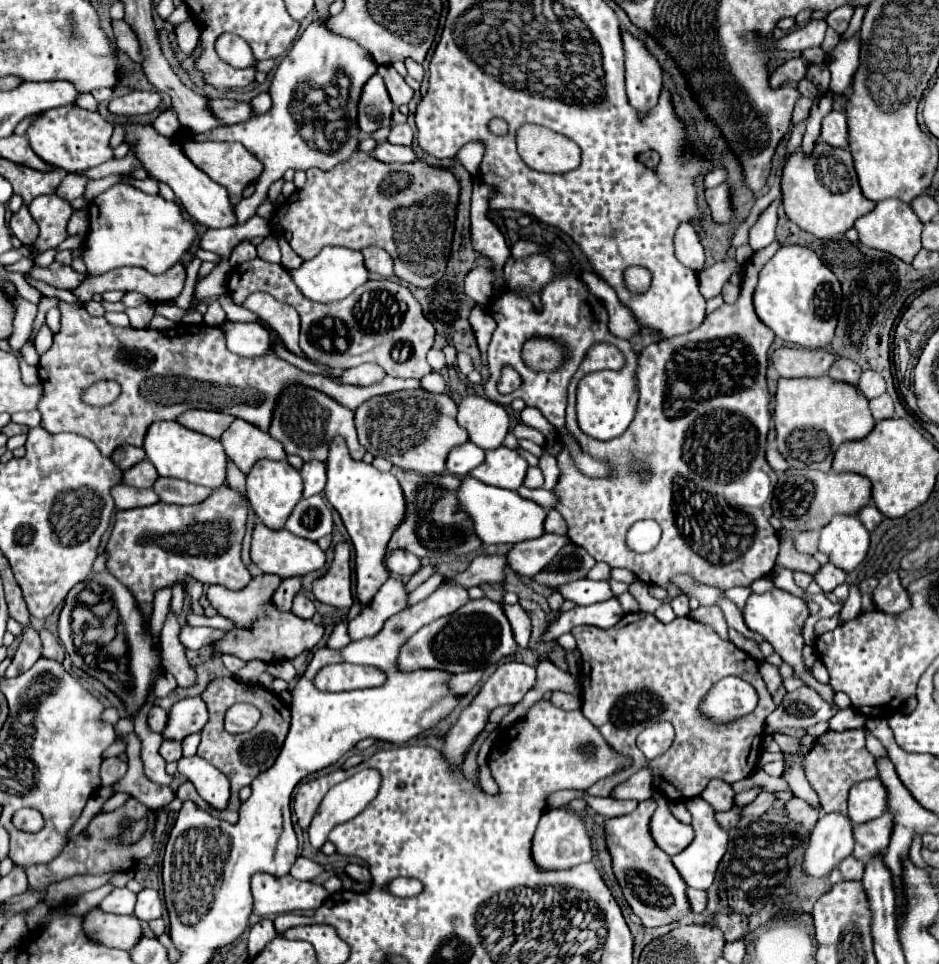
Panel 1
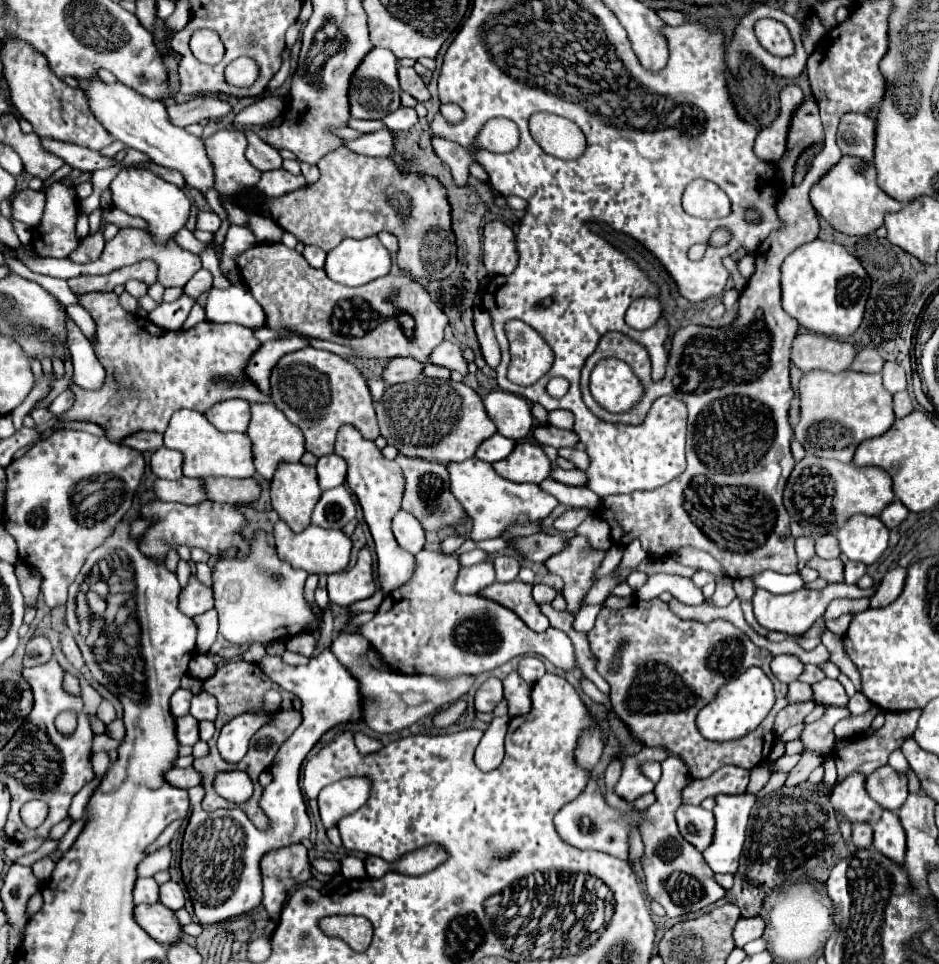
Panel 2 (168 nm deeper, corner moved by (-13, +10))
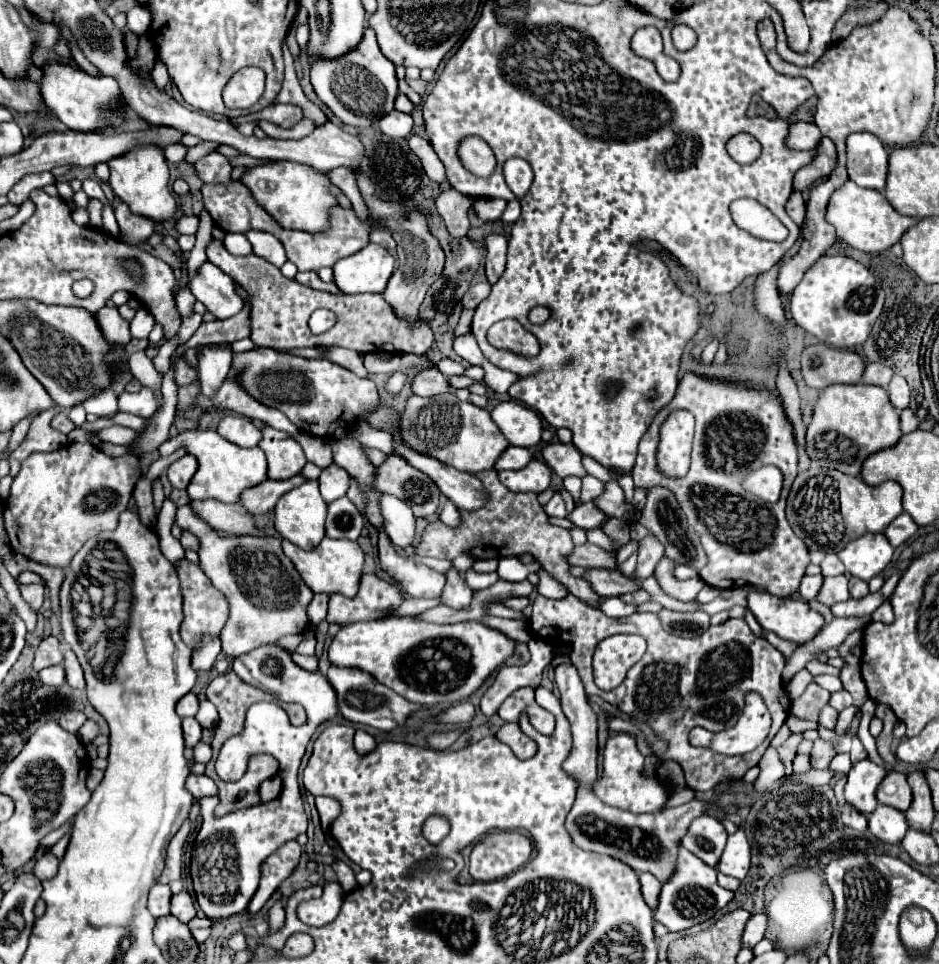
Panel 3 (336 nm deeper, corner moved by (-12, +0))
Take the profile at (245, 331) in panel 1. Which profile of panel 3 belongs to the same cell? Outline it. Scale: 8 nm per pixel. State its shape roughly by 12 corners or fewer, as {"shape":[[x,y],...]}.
{"shape":[[212,262],[192,276],[190,292],[218,320],[244,308],[234,280]]}

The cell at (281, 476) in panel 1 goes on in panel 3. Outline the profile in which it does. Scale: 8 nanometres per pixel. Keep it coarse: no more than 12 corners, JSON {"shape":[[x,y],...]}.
{"shape":[[308,480],[276,504],[276,532],[314,550],[328,504]]}

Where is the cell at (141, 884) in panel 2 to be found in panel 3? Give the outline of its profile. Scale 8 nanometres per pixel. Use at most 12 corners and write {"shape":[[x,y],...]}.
{"shape":[[156,884],[148,894],[154,918],[170,914],[170,886]]}

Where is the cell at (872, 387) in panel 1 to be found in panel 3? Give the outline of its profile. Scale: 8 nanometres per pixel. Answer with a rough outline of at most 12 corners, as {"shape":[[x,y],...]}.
{"shape":[[894,376],[890,402],[904,410],[910,404],[910,388],[902,376]]}

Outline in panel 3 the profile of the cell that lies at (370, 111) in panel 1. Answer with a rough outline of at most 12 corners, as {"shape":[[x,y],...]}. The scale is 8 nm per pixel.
{"shape":[[370,26],[354,50],[312,60],[318,98],[346,124],[394,110],[394,64]]}

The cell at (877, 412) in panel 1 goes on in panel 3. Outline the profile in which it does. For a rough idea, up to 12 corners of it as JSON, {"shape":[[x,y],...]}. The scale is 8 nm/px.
{"shape":[[910,408],[900,412],[902,432],[918,430],[916,414]]}

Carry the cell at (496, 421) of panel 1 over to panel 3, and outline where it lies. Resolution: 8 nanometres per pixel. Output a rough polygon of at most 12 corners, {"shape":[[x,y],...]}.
{"shape":[[500,402],[492,420],[512,446],[536,446],[542,418],[520,402]]}

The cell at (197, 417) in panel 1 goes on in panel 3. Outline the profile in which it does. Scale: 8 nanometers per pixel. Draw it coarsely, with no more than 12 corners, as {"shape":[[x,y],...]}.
{"shape":[[226,416],[218,434],[242,448],[254,448],[262,432],[244,416]]}

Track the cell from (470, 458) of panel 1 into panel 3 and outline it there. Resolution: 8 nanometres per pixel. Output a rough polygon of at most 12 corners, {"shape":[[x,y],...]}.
{"shape":[[510,446],[496,470],[520,470],[534,456],[528,448]]}

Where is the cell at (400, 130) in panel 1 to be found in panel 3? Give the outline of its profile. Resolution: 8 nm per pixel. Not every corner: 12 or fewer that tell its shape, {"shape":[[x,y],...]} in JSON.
{"shape":[[392,110],[378,128],[390,138],[412,132],[412,116]]}

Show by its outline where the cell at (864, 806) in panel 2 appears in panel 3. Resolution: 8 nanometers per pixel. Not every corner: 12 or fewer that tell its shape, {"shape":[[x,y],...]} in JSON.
{"shape":[[868,758],[848,772],[846,800],[868,816],[888,774]]}

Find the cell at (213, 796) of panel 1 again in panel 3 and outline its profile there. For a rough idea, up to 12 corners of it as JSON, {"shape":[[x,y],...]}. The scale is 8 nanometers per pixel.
{"shape":[[198,742],[194,746],[194,760],[208,762],[212,756],[210,744]]}

